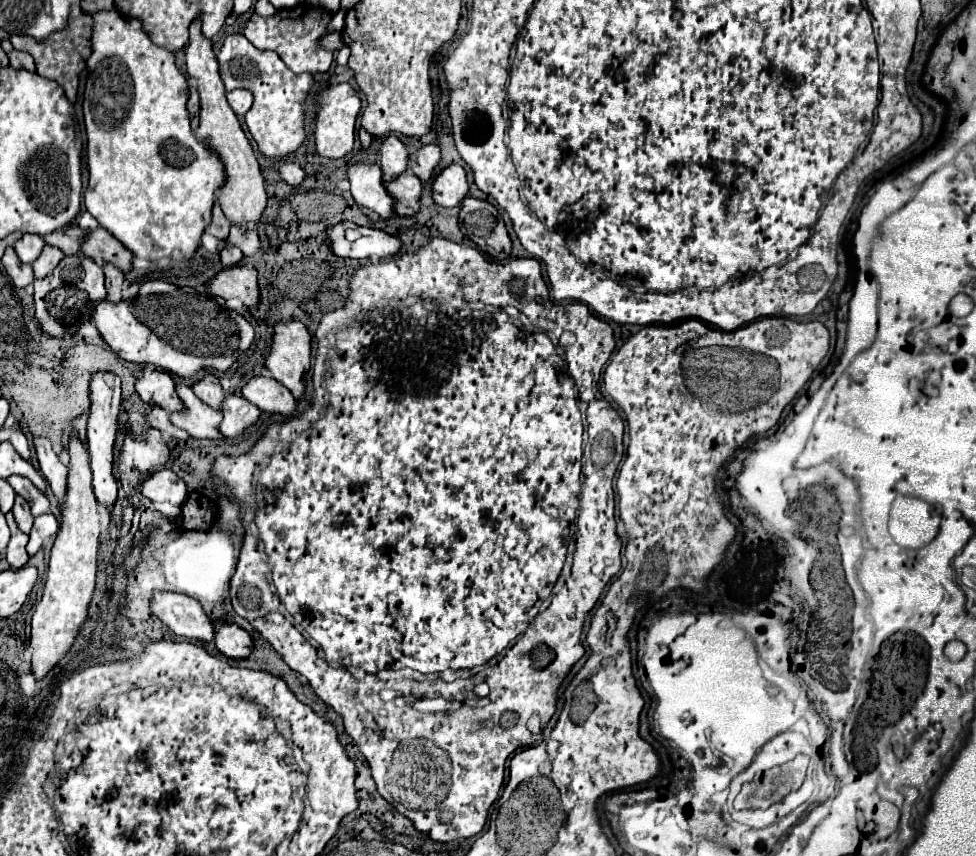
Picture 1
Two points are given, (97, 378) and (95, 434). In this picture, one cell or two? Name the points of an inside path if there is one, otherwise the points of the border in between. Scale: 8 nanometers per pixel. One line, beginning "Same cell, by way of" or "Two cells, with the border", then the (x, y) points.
Same cell, by way of (98, 436)

